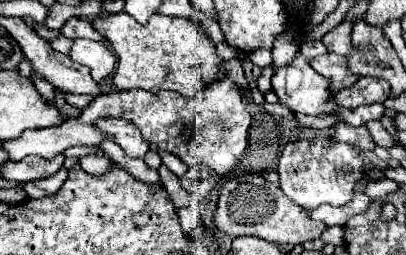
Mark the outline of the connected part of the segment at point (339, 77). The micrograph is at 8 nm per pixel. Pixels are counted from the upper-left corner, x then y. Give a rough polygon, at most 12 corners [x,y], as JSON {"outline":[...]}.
{"outline":[[325,53],[311,67],[329,81],[331,93],[357,81],[347,57]]}

